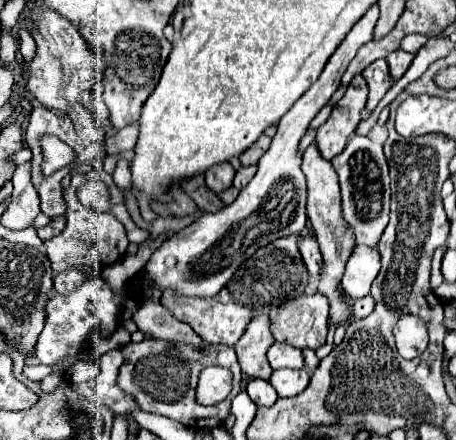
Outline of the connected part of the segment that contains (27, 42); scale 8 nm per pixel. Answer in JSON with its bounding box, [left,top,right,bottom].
[17,27,36,72]

